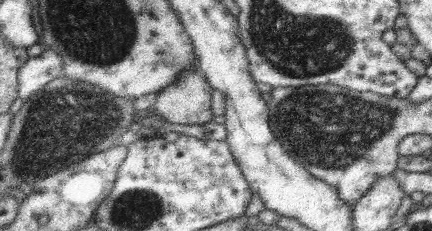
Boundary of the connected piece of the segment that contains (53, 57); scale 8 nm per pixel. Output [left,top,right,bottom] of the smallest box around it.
[20,49,66,102]

